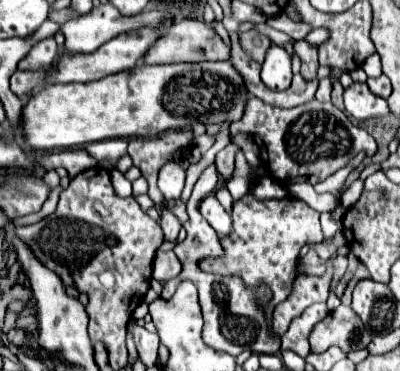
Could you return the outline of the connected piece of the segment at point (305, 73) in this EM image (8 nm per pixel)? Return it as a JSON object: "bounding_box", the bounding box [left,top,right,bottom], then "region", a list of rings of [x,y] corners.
{"bounding_box":[294,40,318,80],"region":[[[304,40],[302,42],[296,42],[294,50],[300,54],[302,58],[302,68],[300,68],[300,76],[304,80],[316,80],[316,74],[318,74],[318,54],[316,54],[316,48],[310,48]]]}

